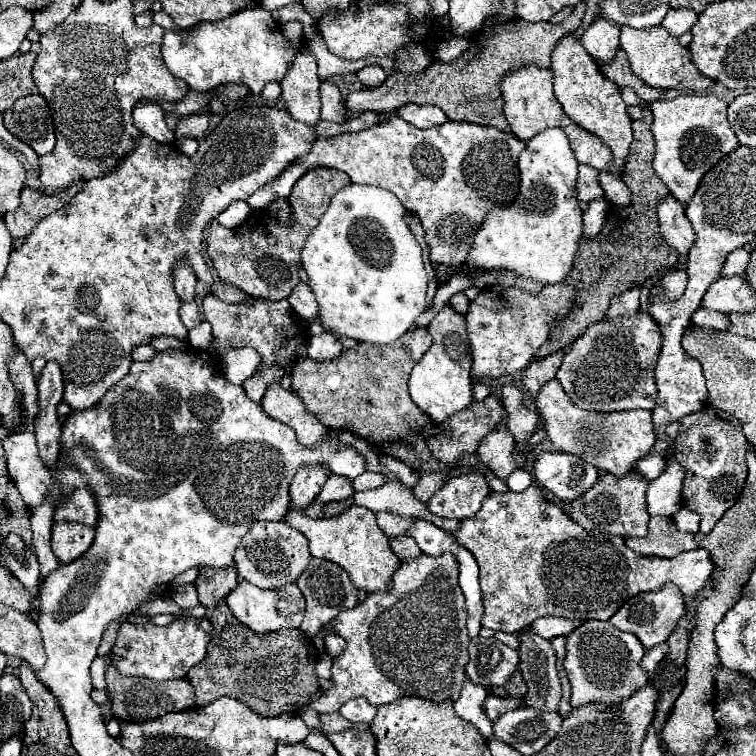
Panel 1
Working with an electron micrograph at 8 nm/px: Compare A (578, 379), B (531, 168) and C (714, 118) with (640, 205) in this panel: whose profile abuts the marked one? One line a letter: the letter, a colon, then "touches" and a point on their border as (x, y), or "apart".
A: touches (584, 331)
B: touches (574, 259)
C: touches (652, 161)

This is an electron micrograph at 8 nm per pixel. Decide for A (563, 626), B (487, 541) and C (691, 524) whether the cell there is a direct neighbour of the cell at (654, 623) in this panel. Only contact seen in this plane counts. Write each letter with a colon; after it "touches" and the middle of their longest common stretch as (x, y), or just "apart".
A: apart
B: touches (645, 592)
C: apart

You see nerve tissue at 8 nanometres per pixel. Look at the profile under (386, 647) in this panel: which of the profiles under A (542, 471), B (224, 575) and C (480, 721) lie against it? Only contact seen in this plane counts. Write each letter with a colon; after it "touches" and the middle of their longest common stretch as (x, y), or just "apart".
A: apart
B: apart
C: touches (460, 689)

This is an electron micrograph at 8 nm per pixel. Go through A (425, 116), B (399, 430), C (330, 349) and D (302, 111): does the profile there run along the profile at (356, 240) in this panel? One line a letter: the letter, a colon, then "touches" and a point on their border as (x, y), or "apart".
A: apart
B: touches (386, 343)
C: touches (331, 333)
D: apart

